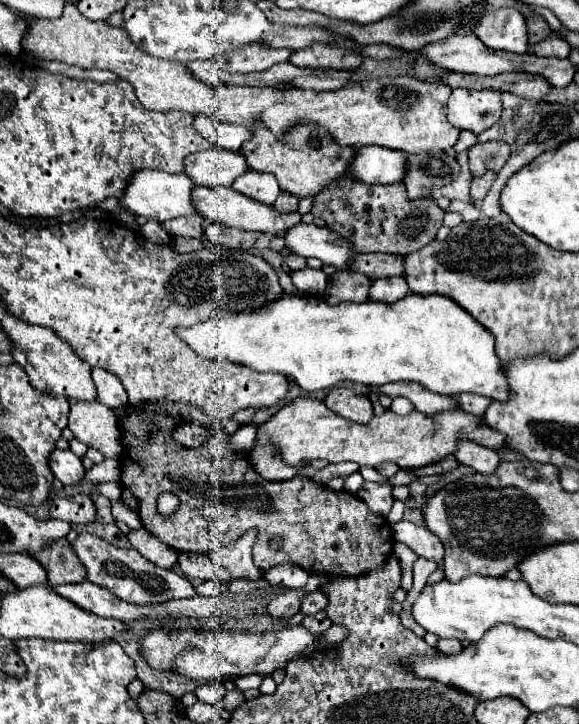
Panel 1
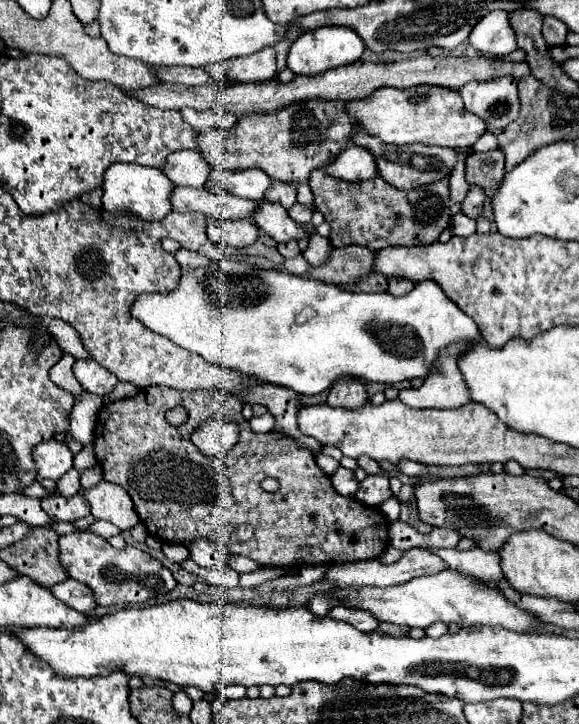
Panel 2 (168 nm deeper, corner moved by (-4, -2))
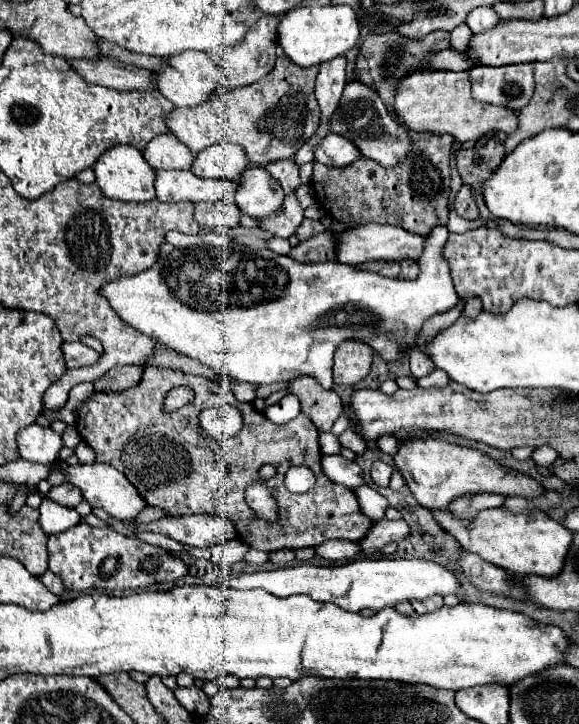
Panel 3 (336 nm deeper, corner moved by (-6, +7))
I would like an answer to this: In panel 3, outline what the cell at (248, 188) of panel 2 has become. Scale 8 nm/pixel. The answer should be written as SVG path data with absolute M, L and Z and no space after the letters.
M221 143L199 151L193 159L191 173L197 177L237 181L249 165L251 163L247 163L241 147L235 147L233 143Z

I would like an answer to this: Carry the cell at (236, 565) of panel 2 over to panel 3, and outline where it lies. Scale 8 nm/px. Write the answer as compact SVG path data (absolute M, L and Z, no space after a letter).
M241 539L223 541L215 547L207 547L207 549L189 549L191 557L201 557L201 559L207 559L207 561L223 565L223 567L231 567L233 563L241 561L245 553L247 553L247 549L243 547Z

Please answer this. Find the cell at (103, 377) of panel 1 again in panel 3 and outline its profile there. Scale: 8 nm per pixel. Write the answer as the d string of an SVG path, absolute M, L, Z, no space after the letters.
M77 341L77 343L63 343L61 351L65 355L65 363L67 363L69 369L77 369L77 367L95 363L99 359L99 353L93 351L91 347L87 347L87 345L83 345L81 341Z

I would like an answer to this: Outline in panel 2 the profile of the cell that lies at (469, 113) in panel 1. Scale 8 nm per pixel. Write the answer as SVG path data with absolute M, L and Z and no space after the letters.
M513 78L465 84L459 94L463 98L465 110L485 120L489 130L503 130L519 114L517 80Z

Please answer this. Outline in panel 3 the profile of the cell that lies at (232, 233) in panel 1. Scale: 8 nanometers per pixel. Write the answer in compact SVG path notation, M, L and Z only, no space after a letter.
M231 199L221 201L199 201L195 203L193 217L201 229L217 229L217 227L237 227L239 225L239 209Z

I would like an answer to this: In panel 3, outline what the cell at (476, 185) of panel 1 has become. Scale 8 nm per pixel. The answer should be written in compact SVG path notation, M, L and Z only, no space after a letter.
M463 185L461 189L459 189L459 193L457 193L457 197L455 197L455 211L461 215L461 217L465 217L465 219L477 219L479 217L479 211L477 211L477 205L475 205L475 199L473 199L473 191L471 191L471 187L467 187L467 185Z

